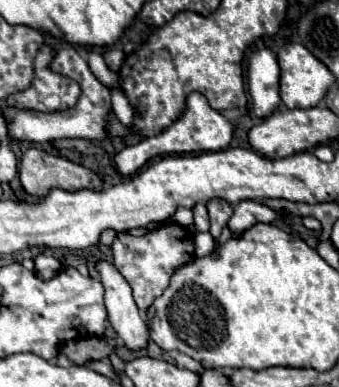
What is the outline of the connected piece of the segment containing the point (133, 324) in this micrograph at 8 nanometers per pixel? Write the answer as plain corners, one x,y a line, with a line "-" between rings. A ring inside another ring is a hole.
99,260
95,264
99,280
105,288
105,308
109,322
115,328
117,336
125,342
127,348
139,350
147,346
147,322
143,320
127,280
109,260

